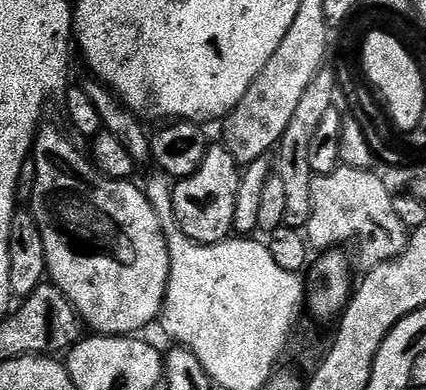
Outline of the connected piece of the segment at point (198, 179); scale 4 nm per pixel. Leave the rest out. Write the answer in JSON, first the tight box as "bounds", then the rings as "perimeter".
{"bounds":[173,146,242,243],"perimeter":[[[210,146],[203,157],[203,165],[191,177],[173,183],[173,212],[175,221],[187,237],[196,243],[221,243],[234,234],[235,201],[239,193],[242,164],[231,157],[228,147]]]}

